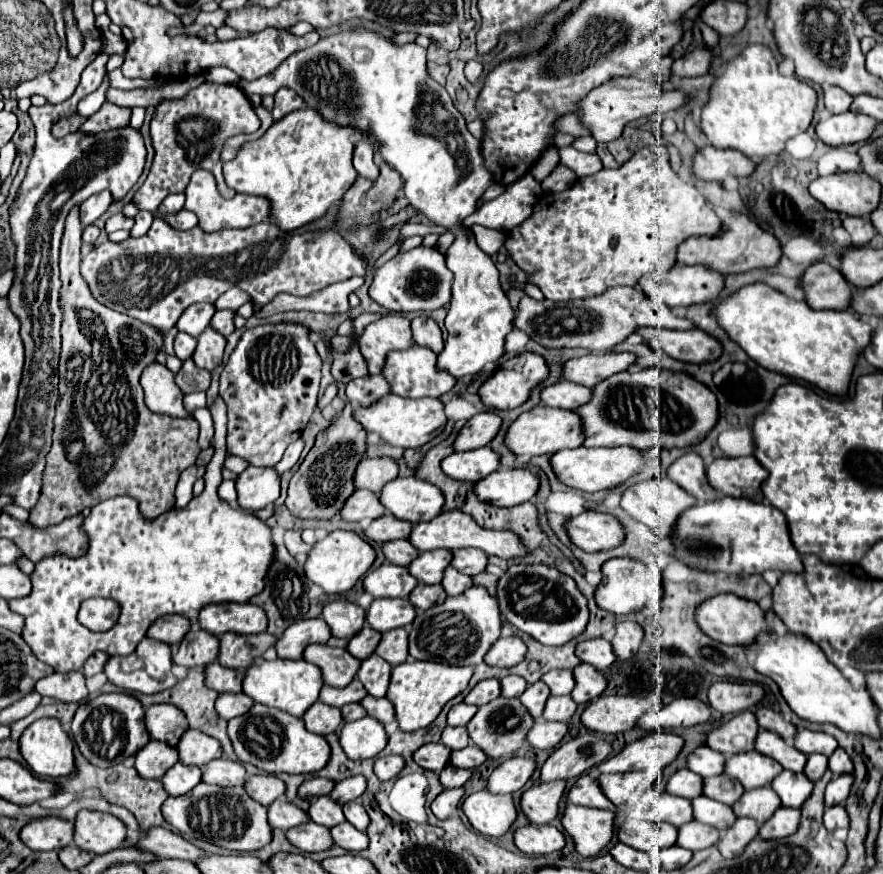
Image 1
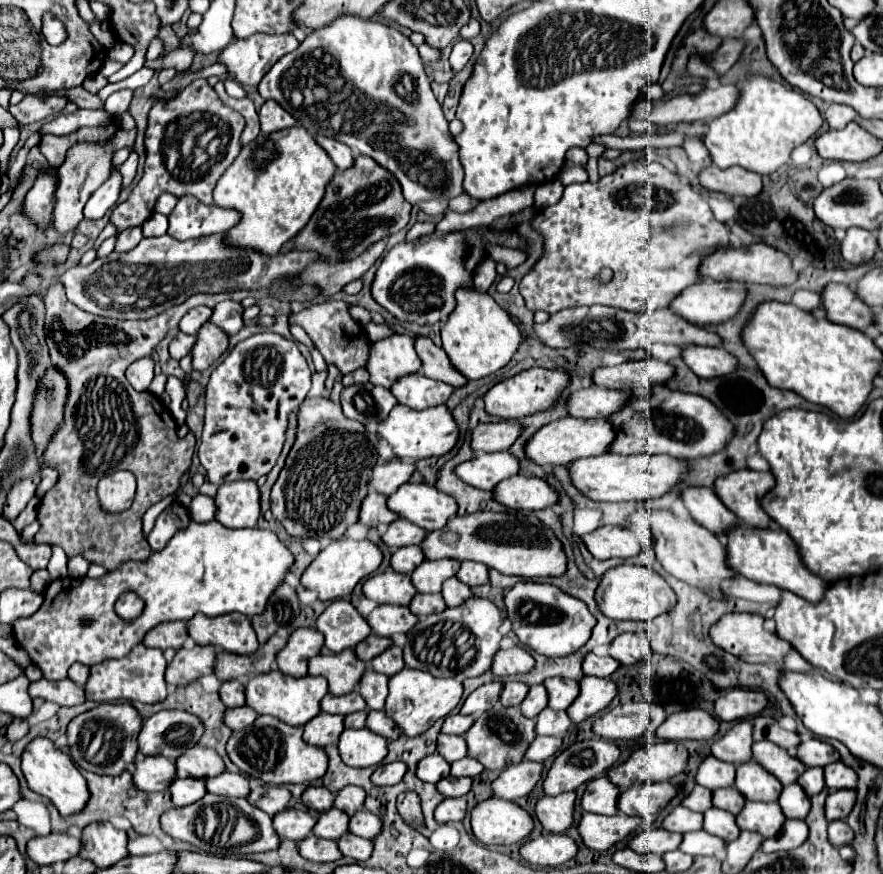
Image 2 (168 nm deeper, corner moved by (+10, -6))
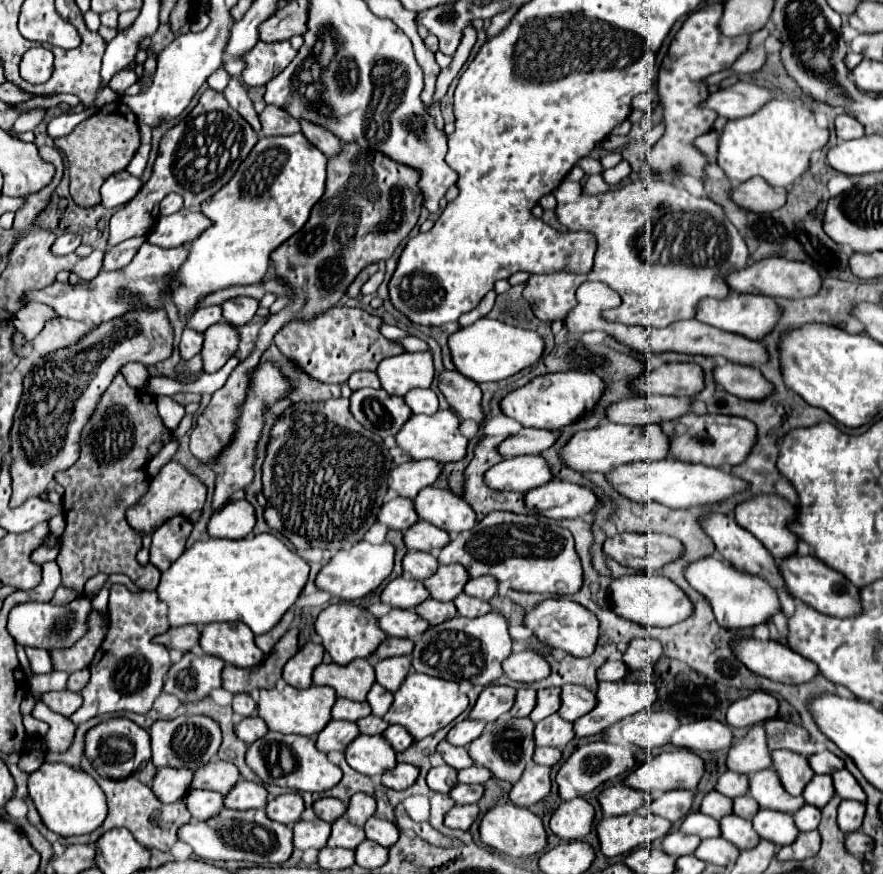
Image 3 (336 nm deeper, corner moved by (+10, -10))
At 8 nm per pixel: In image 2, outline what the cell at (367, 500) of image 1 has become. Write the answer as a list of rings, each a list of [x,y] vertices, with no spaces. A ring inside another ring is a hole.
[[[369,492],[367,498],[363,500],[361,514],[359,514],[361,524],[373,526],[373,528],[383,526],[383,530],[385,530],[397,518],[399,516],[395,516],[395,512],[391,512],[387,508],[387,496],[381,496],[379,492]]]

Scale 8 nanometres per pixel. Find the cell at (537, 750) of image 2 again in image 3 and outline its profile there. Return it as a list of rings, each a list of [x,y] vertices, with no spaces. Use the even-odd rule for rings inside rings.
[[[535,748],[535,754],[533,754],[533,760],[541,766],[553,766],[559,758],[561,758],[559,748]]]

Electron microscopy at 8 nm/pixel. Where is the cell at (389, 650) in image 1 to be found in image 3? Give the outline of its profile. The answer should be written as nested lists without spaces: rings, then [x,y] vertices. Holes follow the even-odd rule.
[[[395,656],[395,658],[385,658],[385,660],[379,660],[375,664],[375,674],[377,674],[377,682],[395,692],[401,682],[405,680],[405,676],[409,674],[409,668],[411,668],[411,656]]]

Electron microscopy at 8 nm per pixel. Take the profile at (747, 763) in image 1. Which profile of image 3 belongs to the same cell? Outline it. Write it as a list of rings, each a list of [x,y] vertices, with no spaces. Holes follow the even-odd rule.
[[[771,768],[759,770],[749,776],[749,794],[757,800],[761,808],[781,810],[789,814],[793,814],[795,808],[801,808],[801,804],[805,802],[801,796],[799,798],[787,796],[785,788],[781,788],[779,778],[775,776],[775,770]]]

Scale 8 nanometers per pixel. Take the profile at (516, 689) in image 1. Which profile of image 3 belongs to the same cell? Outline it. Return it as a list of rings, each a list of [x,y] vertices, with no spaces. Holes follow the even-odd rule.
[[[521,688],[517,690],[517,696],[515,696],[515,704],[511,708],[511,716],[515,718],[521,718],[521,716],[529,716],[529,712],[533,710],[535,706],[535,690],[533,688]]]

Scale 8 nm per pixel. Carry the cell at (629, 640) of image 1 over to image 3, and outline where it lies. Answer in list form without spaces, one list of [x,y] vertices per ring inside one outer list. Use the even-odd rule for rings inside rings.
[[[635,638],[629,642],[629,648],[623,654],[623,662],[635,670],[655,664],[661,656],[661,644],[653,638]]]

